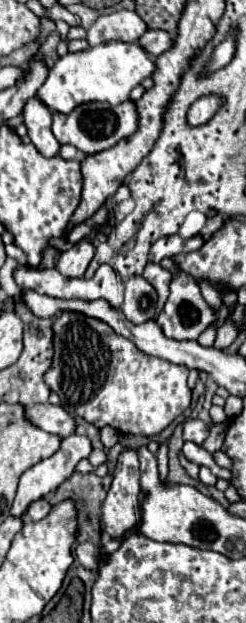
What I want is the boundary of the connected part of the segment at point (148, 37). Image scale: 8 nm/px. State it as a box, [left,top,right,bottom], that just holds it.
[138,29,174,57]

